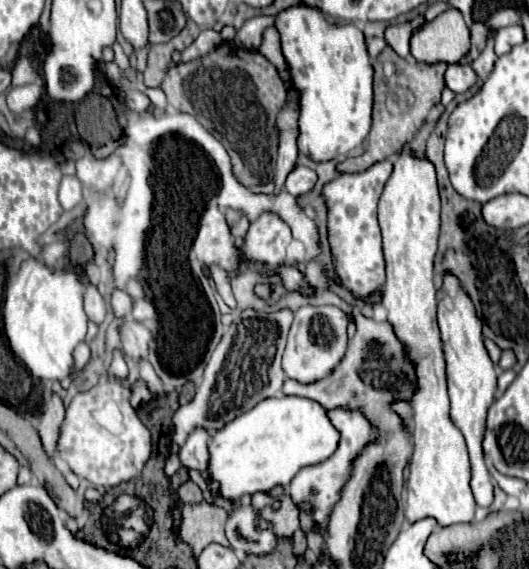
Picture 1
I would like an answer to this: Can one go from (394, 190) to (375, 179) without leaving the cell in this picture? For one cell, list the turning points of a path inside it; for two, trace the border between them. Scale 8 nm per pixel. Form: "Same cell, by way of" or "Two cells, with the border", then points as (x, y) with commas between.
Two cells, with the border (385, 269), (383, 240), (377, 217), (377, 209), (384, 186), (392, 175), (397, 155)

